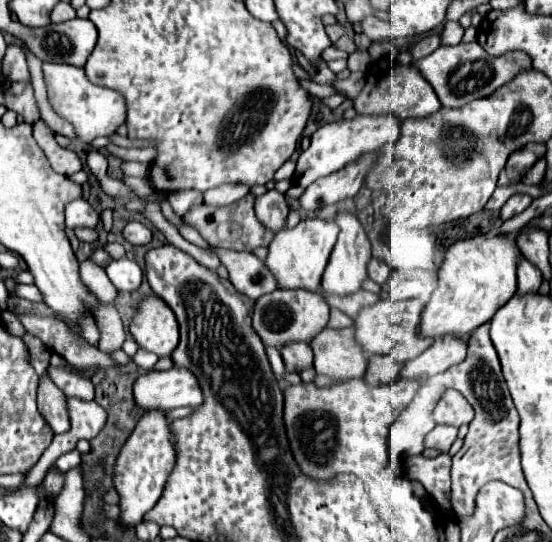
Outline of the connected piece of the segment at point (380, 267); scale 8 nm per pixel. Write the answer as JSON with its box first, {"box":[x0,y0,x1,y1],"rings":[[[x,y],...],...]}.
{"box":[367,259,389,285],"rings":[[[371,259],[369,265],[367,265],[367,275],[369,275],[375,283],[383,285],[383,283],[387,281],[387,277],[389,277],[389,267],[387,267],[387,263],[381,261],[381,259]]]}

